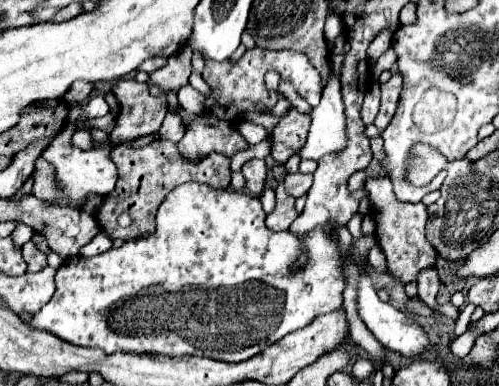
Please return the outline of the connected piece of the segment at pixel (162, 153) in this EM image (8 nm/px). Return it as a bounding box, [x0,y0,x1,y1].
[95,139,231,241]

